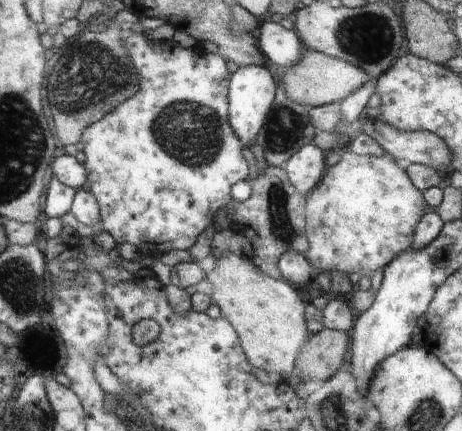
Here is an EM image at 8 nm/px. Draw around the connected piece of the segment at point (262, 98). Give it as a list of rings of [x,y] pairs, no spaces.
[[[247,65],[239,67],[233,75],[233,88],[228,88],[228,113],[233,116],[233,128],[237,128],[237,136],[248,143],[256,140],[268,120],[269,111],[275,106],[275,88],[273,76],[269,74],[270,70],[261,65]]]

